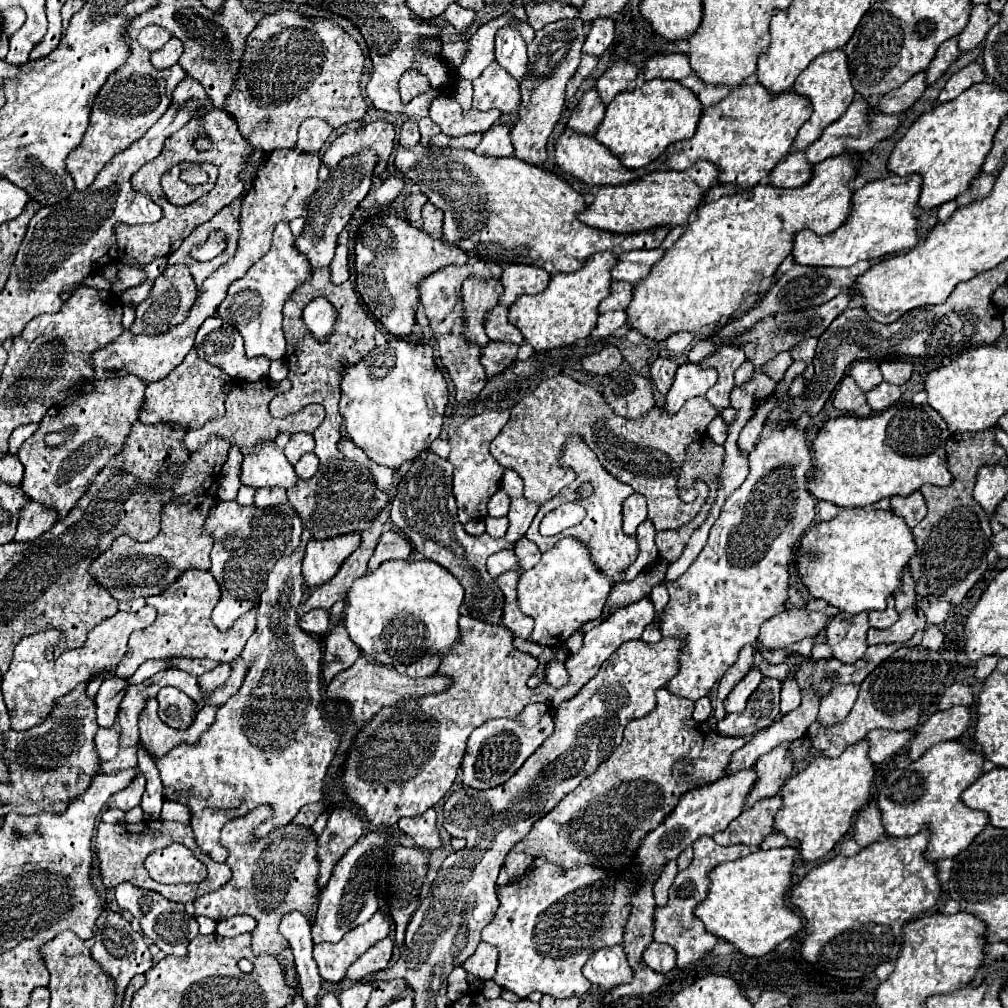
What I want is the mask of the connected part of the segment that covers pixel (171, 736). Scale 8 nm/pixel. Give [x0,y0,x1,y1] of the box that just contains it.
[138,699,214,757]

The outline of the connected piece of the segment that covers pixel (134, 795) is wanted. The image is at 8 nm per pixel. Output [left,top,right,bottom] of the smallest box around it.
[114,773,146,811]

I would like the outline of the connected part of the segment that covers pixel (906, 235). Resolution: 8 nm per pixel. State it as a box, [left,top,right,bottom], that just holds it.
[792,175,922,267]

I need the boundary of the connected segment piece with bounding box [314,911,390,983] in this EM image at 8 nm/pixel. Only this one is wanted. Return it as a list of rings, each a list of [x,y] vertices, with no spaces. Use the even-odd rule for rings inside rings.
[[[384,911],[374,913],[374,917],[348,931],[338,943],[318,943],[314,945],[314,959],[318,963],[320,975],[326,981],[338,983],[344,979],[348,967],[376,941],[384,939],[390,933],[390,919]]]

